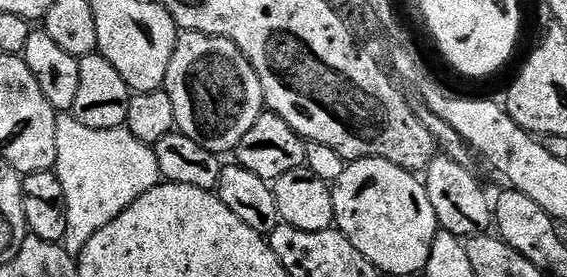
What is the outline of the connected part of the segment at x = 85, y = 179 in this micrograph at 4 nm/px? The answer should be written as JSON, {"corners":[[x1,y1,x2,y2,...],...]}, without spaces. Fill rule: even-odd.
{"corners":[[60,113,56,116,56,144,58,157,54,170,66,193,66,233,62,245,76,257,82,249,86,249,90,237,94,237,98,229,110,225,110,221,114,221,114,217,118,217,129,205,138,201,142,193,154,189,161,182,162,176,155,150,149,144,138,141,138,137,134,137,134,133,130,133,125,126,90,129,82,125,72,113]]}

